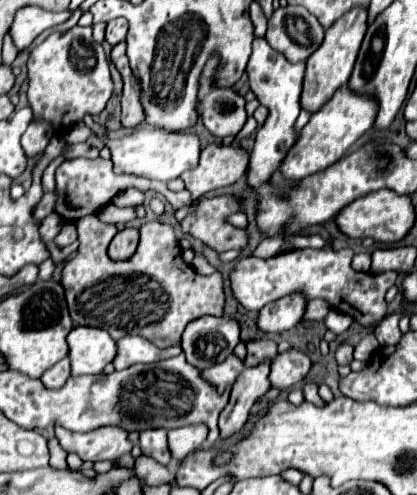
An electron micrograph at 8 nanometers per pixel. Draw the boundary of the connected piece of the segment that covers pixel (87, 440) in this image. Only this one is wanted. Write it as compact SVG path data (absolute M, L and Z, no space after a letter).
M56 425L56 437L66 451L74 451L82 461L114 461L124 453L132 451L132 443L128 441L128 433L122 427L110 425L100 427L96 431L76 435L60 425Z

